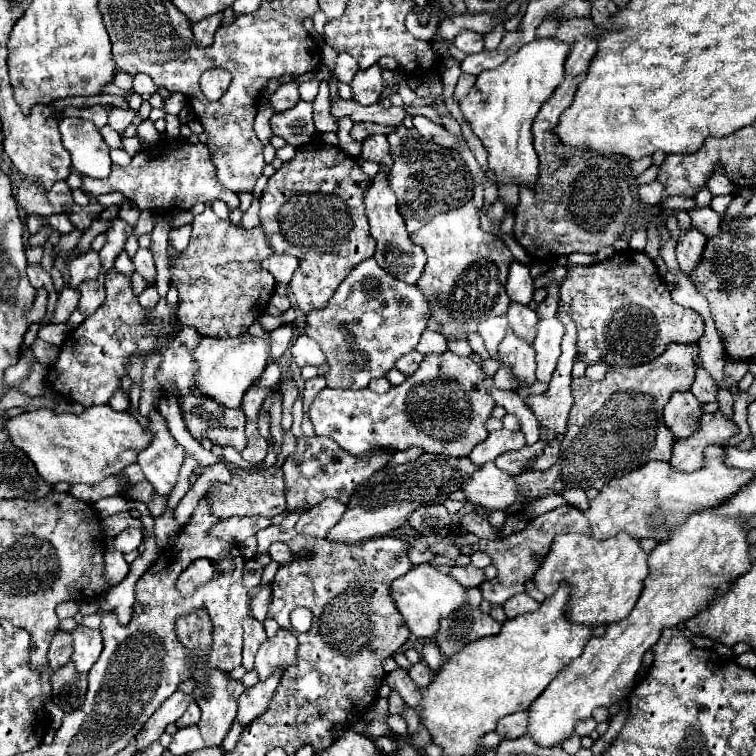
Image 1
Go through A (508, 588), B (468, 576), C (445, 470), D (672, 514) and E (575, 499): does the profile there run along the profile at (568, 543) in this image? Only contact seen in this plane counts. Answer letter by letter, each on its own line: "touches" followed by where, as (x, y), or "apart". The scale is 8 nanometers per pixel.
A: touches (545, 556)
B: apart
C: apart
D: touches (615, 534)
E: apart

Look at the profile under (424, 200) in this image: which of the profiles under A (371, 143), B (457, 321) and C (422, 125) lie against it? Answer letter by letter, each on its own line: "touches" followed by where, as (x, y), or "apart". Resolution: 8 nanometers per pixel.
A: touches (389, 150)
B: touches (440, 213)
C: touches (433, 141)

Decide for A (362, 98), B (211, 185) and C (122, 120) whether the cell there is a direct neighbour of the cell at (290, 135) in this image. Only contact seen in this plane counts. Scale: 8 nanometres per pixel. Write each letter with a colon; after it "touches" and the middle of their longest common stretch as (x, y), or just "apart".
A: apart
B: apart
C: apart

